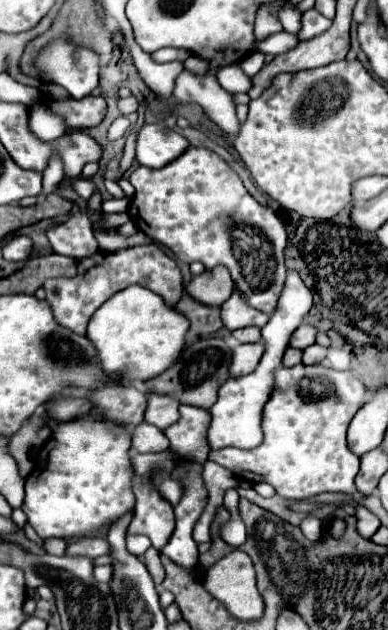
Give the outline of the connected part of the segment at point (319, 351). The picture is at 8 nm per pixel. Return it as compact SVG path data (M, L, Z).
M313 344L313 346L305 348L305 352L303 352L303 364L319 364L325 356L327 356L327 348L319 346L319 344Z

